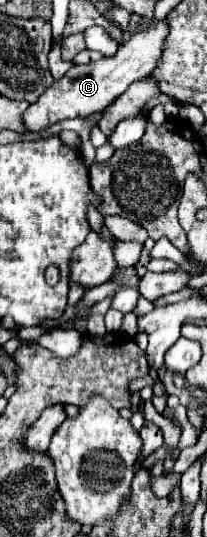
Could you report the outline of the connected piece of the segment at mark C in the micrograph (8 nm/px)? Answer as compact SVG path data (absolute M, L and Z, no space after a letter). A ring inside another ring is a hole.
M150 22L148 28L132 34L126 42L120 44L120 50L112 58L102 58L94 64L88 66L74 66L68 76L62 80L56 80L48 92L44 92L30 108L24 112L22 122L26 132L40 132L52 124L58 124L68 118L84 118L94 112L104 110L110 106L118 96L126 92L126 88L150 76L150 72L156 68L156 62L162 56L162 46L164 46L164 36L168 36L168 24L164 22Z

